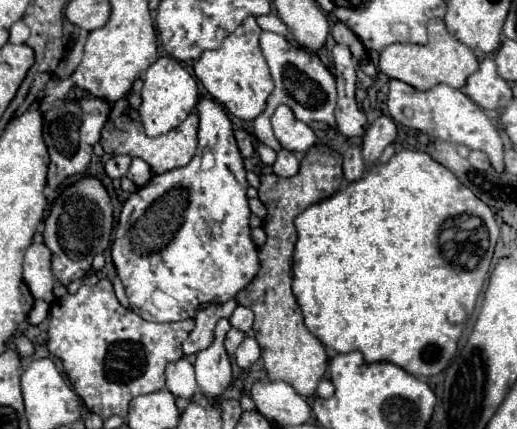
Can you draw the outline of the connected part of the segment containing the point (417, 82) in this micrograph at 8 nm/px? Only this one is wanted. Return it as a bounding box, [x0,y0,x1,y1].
[378,18,478,90]

